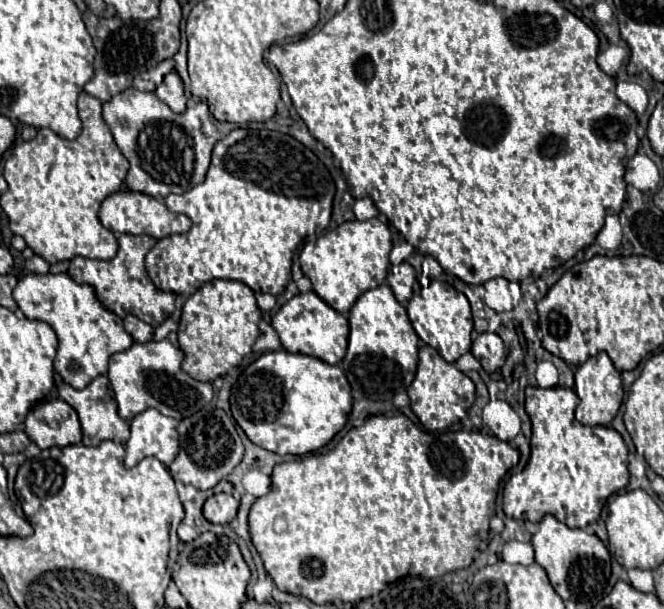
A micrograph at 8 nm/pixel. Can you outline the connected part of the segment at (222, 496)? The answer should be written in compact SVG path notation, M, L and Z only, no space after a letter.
M216 493L204 503L204 517L210 523L230 523L236 519L240 501L228 493Z

